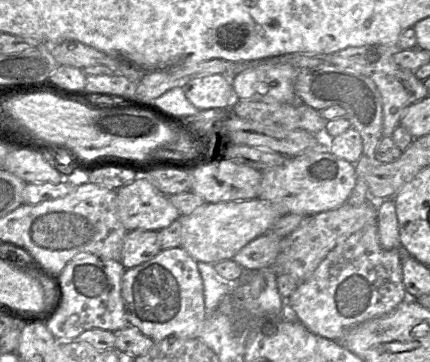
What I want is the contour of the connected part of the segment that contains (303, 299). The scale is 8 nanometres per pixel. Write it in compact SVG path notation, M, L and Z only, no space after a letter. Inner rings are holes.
M377 223L366 224L338 243L321 261L312 276L298 285L290 297L285 299L286 307L290 308L290 315L285 320L297 320L312 333L339 341L350 328L392 312L408 298L402 278L402 252L400 247L384 250L379 243Z

